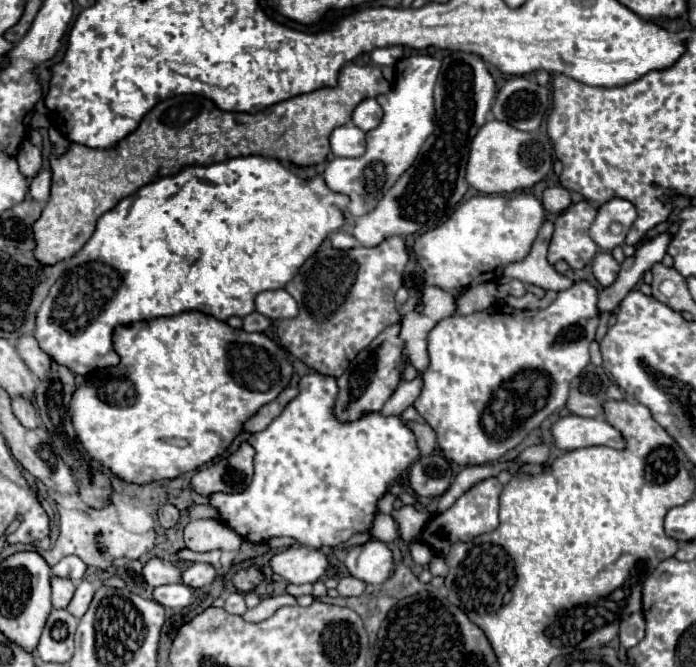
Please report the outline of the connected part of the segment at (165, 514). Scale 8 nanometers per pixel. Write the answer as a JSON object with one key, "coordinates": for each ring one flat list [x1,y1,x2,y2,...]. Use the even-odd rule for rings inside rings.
{"coordinates":[[164,504,160,510,158,510,158,520,162,524,162,528,170,528,176,524,178,520,178,510,172,506,172,504]]}

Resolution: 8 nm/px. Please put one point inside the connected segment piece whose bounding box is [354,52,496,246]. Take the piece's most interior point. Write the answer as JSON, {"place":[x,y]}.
{"place":[424,195]}

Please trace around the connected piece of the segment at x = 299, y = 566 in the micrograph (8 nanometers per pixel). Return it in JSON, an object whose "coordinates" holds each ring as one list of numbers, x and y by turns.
{"coordinates":[[292,546,276,552,270,558,274,574,290,584,306,584,320,580,328,570,328,558,322,550,310,550,306,546]]}

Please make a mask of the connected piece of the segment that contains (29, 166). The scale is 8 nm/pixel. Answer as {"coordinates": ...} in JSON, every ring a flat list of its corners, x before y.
{"coordinates":[[24,140,20,146,20,172,26,178,34,178,44,164,44,158,36,146,30,144,30,140]]}

